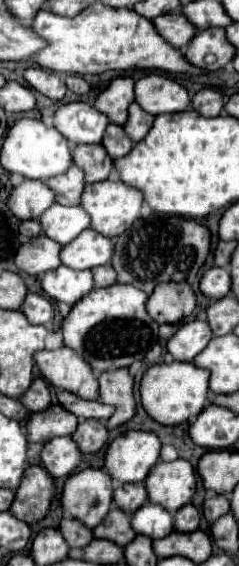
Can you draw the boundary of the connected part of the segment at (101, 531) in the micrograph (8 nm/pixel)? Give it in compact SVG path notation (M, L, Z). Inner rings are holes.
M112 508L106 514L106 518L92 530L92 534L94 534L94 538L104 538L104 540L110 540L118 546L126 546L136 536L130 526L130 516L124 514L122 510L116 510L116 508Z

